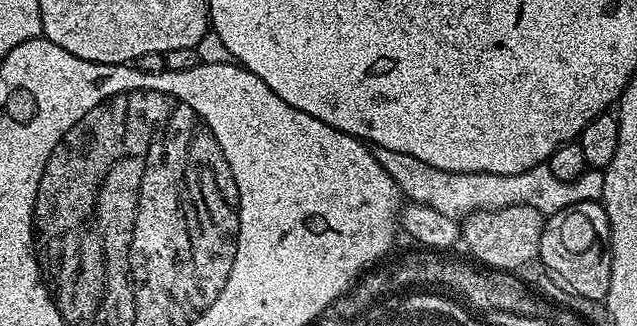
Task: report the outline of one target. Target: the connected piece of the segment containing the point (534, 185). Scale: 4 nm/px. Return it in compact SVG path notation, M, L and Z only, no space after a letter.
M385 147L373 149L378 164L395 180L401 193L413 203L424 204L446 218L459 221L470 212L506 206L534 206L545 218L554 215L566 206L582 201L599 201L604 195L604 173L599 169L588 169L577 179L566 183L555 178L546 164L531 167L520 174L484 174L478 171L448 171L429 166L410 154L386 150Z

